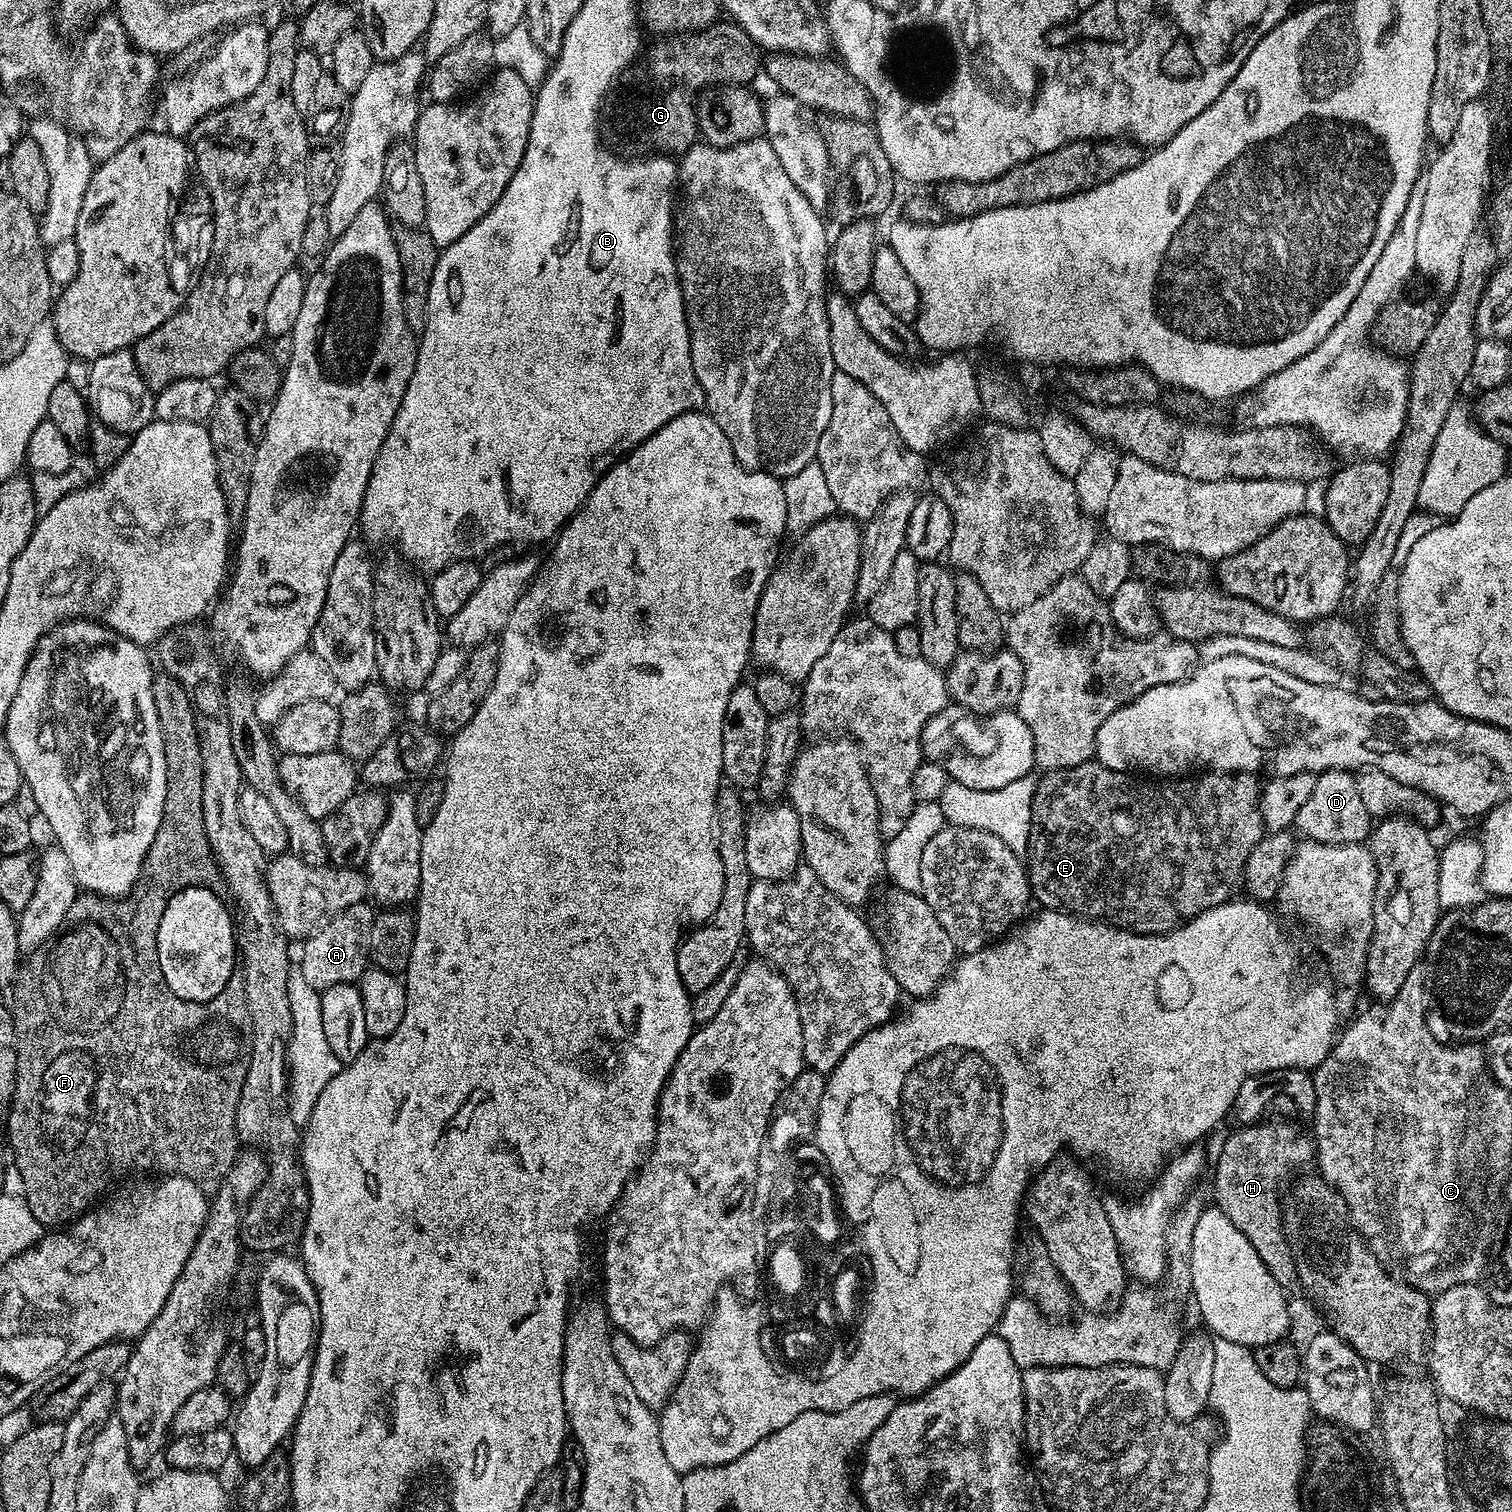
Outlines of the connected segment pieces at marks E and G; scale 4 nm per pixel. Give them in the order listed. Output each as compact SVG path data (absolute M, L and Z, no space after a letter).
M1089 762L1087 764L1079 764L1073 768L1048 770L1045 771L1043 775L1044 777L1042 775L1039 777L1036 785L1036 793L1032 799L1032 821L1030 822L1030 838L1028 839L1028 850L1026 853L1026 871L1028 874L1028 887L1030 889L1031 899L1035 901L1036 904L1037 902L1040 903L1039 907L1044 910L1063 910L1086 920L1111 924L1114 928L1125 928L1128 932L1141 932L1143 936L1159 936L1161 932L1171 932L1173 928L1180 927L1180 925L1185 924L1187 920L1193 920L1195 916L1202 914L1206 910L1210 910L1214 906L1226 904L1237 895L1238 889L1241 887L1244 878L1246 858L1250 858L1254 846L1258 846L1258 842L1266 834L1264 819L1260 813L1260 793L1262 791L1262 784L1261 781L1256 781L1259 779L1251 772L1213 772L1208 770L1203 774L1197 775L1200 776L1197 780L1176 778L1171 782L1153 782L1151 779L1137 778L1135 775L1126 772L1115 772L1099 762Z
M735 22L724 23L711 24L700 32L672 34L657 39L660 41L649 52L647 49L639 62L621 72L602 112L603 119L608 119L607 139L609 136L618 147L629 148L632 154L671 154L680 158L691 150L698 142L696 101L700 93L718 84L751 85L751 80L762 72L762 52L750 34L746 34L746 30L742 30Z

